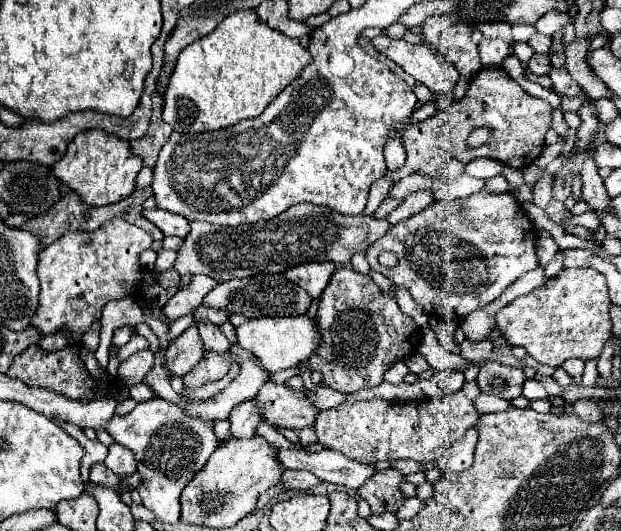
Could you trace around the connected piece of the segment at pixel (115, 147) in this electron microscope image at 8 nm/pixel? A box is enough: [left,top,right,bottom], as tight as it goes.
[54,130,140,206]

